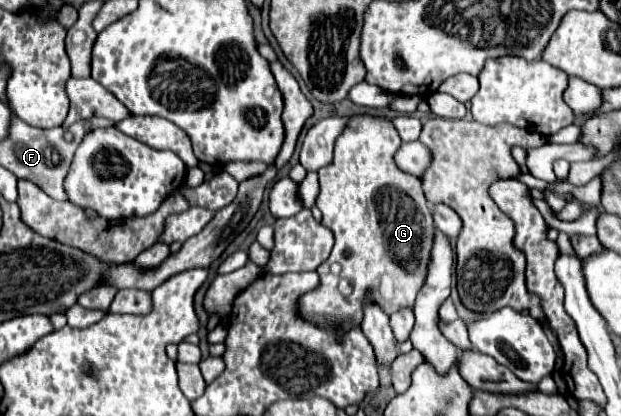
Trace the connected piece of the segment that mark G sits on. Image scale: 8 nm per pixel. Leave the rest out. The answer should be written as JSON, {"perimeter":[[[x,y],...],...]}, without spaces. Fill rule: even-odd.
{"perimeter":[[[357,115],[351,119],[349,127],[345,127],[341,139],[337,139],[333,163],[319,171],[321,193],[317,197],[317,207],[323,213],[321,223],[335,235],[335,247],[329,259],[317,267],[319,285],[299,297],[299,315],[321,329],[335,331],[337,339],[361,325],[365,299],[377,303],[387,315],[405,307],[413,309],[415,297],[427,277],[435,223],[419,179],[395,165],[393,157],[399,147],[401,137],[389,119]],[[385,205],[399,205],[399,213],[387,213],[391,209]]]}

